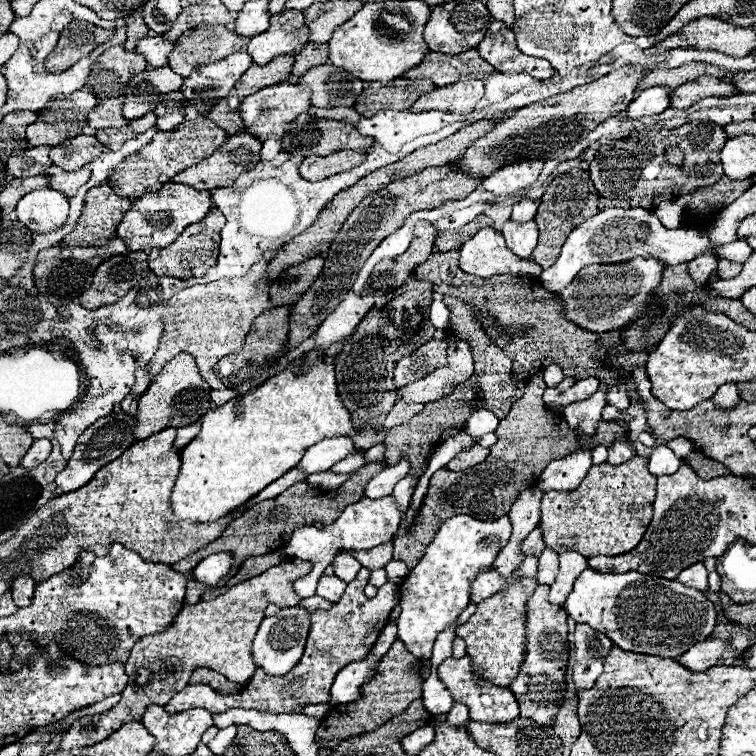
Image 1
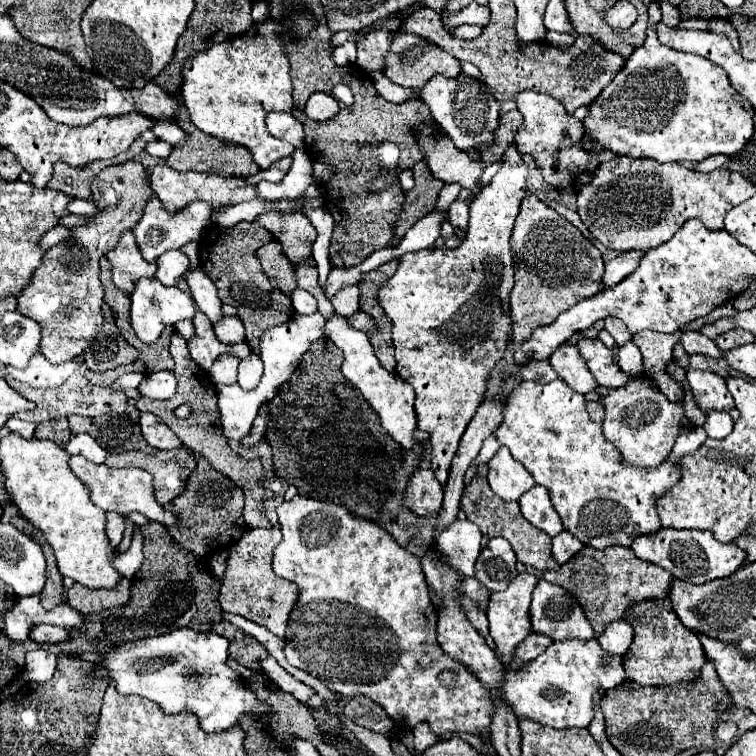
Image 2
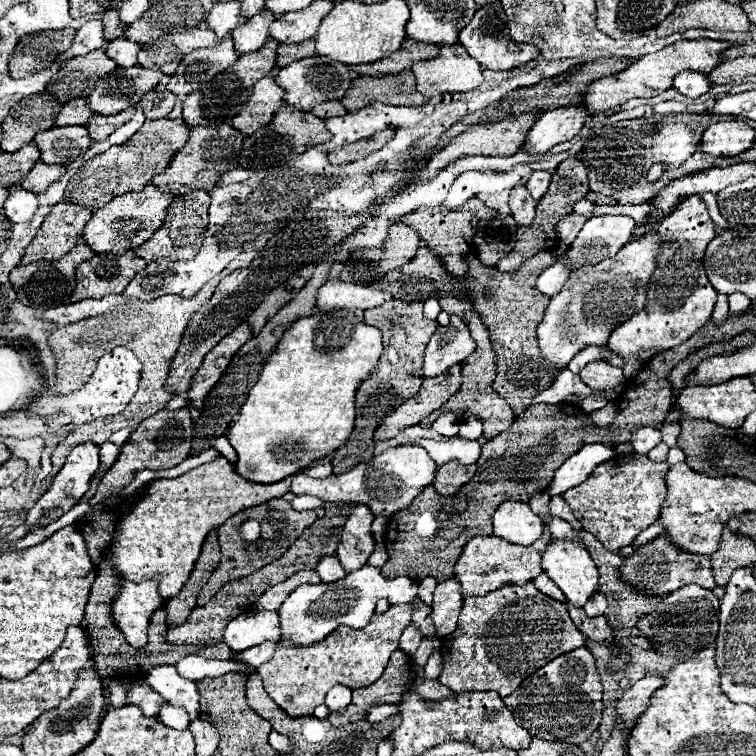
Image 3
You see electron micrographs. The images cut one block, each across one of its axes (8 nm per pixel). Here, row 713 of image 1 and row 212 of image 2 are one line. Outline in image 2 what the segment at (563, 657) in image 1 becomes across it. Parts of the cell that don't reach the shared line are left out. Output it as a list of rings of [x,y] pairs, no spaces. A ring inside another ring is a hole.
[[[528,192],[522,200],[522,210],[516,218],[512,232],[512,258],[514,258],[514,288],[510,292],[510,342],[524,342],[534,328],[552,324],[556,316],[584,298],[604,292],[602,274],[604,260],[600,250],[582,236],[564,216],[546,206],[536,194]],[[552,266],[566,266],[570,278],[552,278]]]

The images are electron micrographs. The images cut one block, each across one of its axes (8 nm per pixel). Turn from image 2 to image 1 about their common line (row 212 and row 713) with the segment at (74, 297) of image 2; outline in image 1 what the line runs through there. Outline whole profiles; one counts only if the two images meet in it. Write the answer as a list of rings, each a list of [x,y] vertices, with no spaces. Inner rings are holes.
[[[288,558],[286,562],[272,566],[260,576],[254,576],[228,588],[228,592],[218,596],[216,600],[184,606],[172,626],[154,636],[144,636],[134,644],[130,658],[124,666],[128,674],[128,684],[122,692],[122,700],[102,714],[78,718],[64,732],[60,750],[98,744],[128,720],[140,720],[148,704],[166,704],[172,696],[176,696],[176,692],[180,692],[180,688],[188,686],[192,672],[198,668],[210,668],[226,676],[230,682],[248,684],[248,680],[258,670],[252,658],[252,640],[258,632],[260,622],[264,620],[266,606],[296,606],[302,598],[294,592],[294,580],[306,576],[310,570],[312,564]]]

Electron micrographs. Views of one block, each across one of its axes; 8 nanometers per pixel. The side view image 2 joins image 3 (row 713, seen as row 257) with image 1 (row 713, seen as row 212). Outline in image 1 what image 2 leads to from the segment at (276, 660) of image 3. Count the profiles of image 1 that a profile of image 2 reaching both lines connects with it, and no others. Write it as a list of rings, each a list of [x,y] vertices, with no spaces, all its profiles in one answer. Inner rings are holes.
[[[360,568],[356,580],[352,580],[346,586],[346,592],[342,598],[330,608],[330,610],[316,610],[312,614],[312,628],[306,642],[306,652],[296,668],[292,668],[284,676],[268,676],[262,668],[256,670],[248,686],[244,686],[242,694],[236,696],[222,696],[216,694],[212,688],[198,684],[198,686],[186,686],[182,692],[178,692],[164,708],[168,712],[184,712],[184,708],[208,708],[208,712],[222,712],[224,708],[252,708],[266,714],[302,714],[304,706],[308,704],[322,704],[330,700],[330,688],[336,672],[344,668],[344,664],[350,664],[352,660],[362,660],[366,652],[370,652],[376,636],[382,632],[382,628],[388,622],[388,614],[398,604],[398,590],[396,584],[386,582],[376,598],[364,596],[364,586],[370,580],[370,570]]]

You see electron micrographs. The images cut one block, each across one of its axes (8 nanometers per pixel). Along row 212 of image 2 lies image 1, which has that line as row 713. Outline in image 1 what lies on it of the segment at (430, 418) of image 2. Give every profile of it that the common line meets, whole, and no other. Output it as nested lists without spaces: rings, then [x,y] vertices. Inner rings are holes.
[[[464,684],[462,698],[470,708],[470,720],[474,722],[512,722],[518,718],[518,702],[508,688]]]

